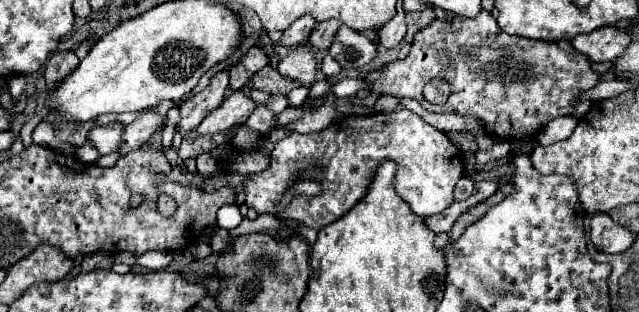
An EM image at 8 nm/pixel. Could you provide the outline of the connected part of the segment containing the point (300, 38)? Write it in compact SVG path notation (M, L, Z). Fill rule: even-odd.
M300 18L298 22L294 22L290 28L286 28L282 32L278 44L284 46L284 48L294 48L294 46L302 44L308 38L312 28L314 28L314 20L312 18Z

